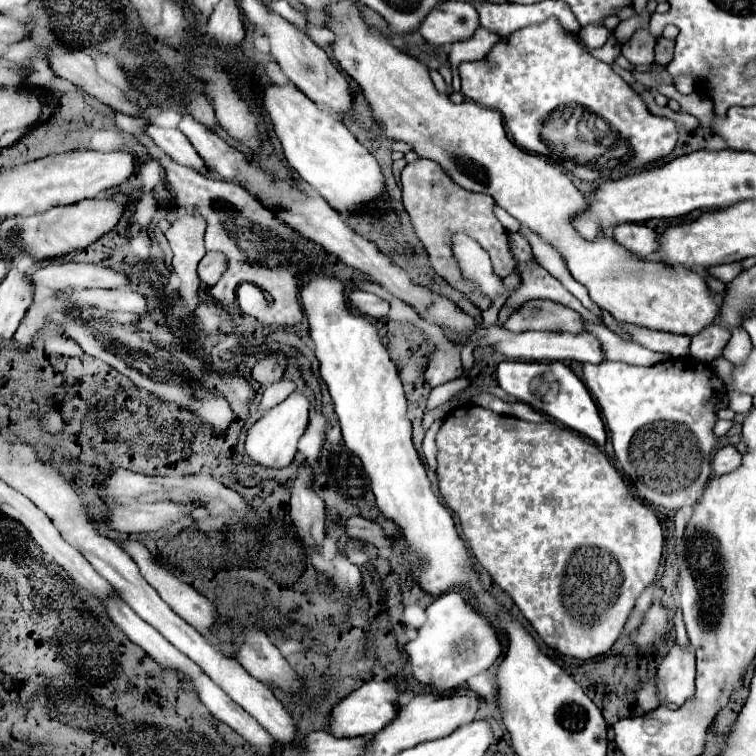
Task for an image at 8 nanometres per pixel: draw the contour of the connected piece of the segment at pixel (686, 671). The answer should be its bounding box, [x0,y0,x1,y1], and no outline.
[655,643,695,705]

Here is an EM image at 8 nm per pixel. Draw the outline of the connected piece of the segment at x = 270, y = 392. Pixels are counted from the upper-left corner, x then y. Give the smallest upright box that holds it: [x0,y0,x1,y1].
[259,379,295,411]

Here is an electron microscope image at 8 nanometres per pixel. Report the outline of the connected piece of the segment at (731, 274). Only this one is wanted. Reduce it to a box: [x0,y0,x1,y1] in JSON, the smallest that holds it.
[707,263,741,283]

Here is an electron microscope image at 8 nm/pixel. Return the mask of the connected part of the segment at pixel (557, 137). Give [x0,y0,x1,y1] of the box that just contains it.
[459,17,677,181]

